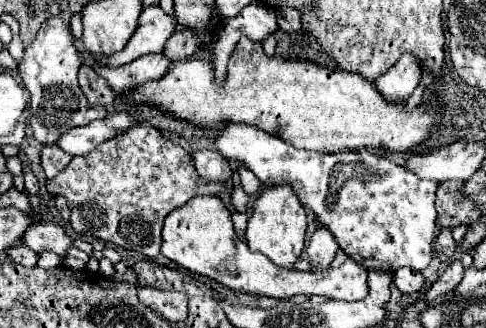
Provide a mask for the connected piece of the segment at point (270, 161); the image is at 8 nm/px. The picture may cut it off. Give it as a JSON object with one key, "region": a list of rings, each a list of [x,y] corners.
{"region":[[[228,123],[214,137],[216,149],[228,161],[240,161],[246,165],[264,185],[292,185],[300,203],[314,211],[322,225],[336,237],[340,249],[352,257],[364,269],[380,269],[394,273],[396,269],[408,265],[416,271],[428,267],[432,259],[432,241],[436,231],[436,181],[418,179],[414,173],[390,163],[384,157],[378,157],[368,151],[342,151],[342,153],[320,153],[320,151],[300,151],[280,137],[264,133],[258,127],[248,123]]]}

